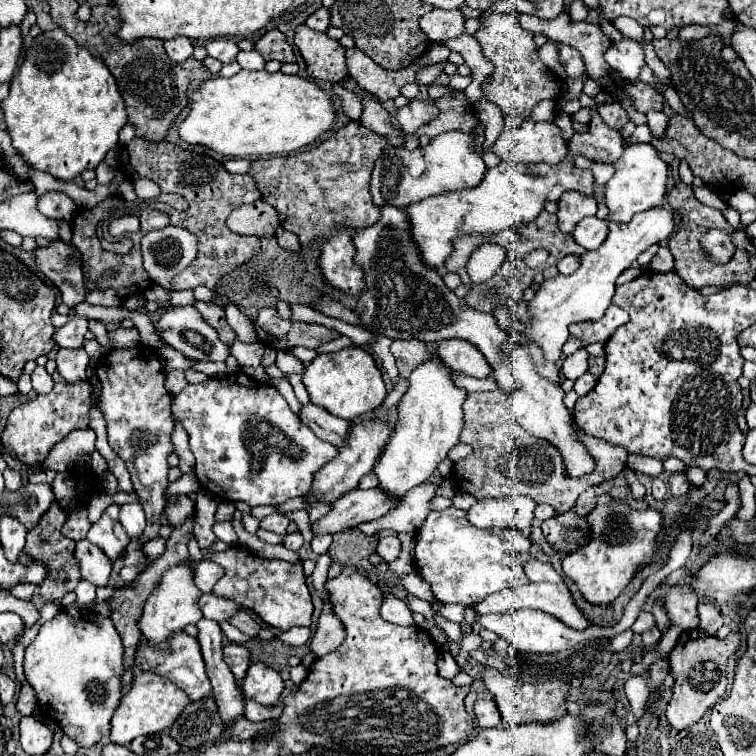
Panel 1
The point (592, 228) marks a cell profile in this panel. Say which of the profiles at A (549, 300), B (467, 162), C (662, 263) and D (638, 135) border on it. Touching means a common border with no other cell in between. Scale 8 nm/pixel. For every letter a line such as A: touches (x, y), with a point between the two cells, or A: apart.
A: touches (603, 241)
B: apart
C: apart
D: apart

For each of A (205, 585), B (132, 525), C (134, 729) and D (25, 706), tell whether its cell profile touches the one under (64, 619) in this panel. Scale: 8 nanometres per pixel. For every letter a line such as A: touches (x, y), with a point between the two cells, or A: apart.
A: apart
B: apart
C: touches (113, 715)
D: touches (35, 693)

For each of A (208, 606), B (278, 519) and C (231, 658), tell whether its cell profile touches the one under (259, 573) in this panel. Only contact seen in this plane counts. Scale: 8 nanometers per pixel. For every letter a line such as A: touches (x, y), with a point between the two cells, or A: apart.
A: touches (226, 598)
B: apart
C: apart

